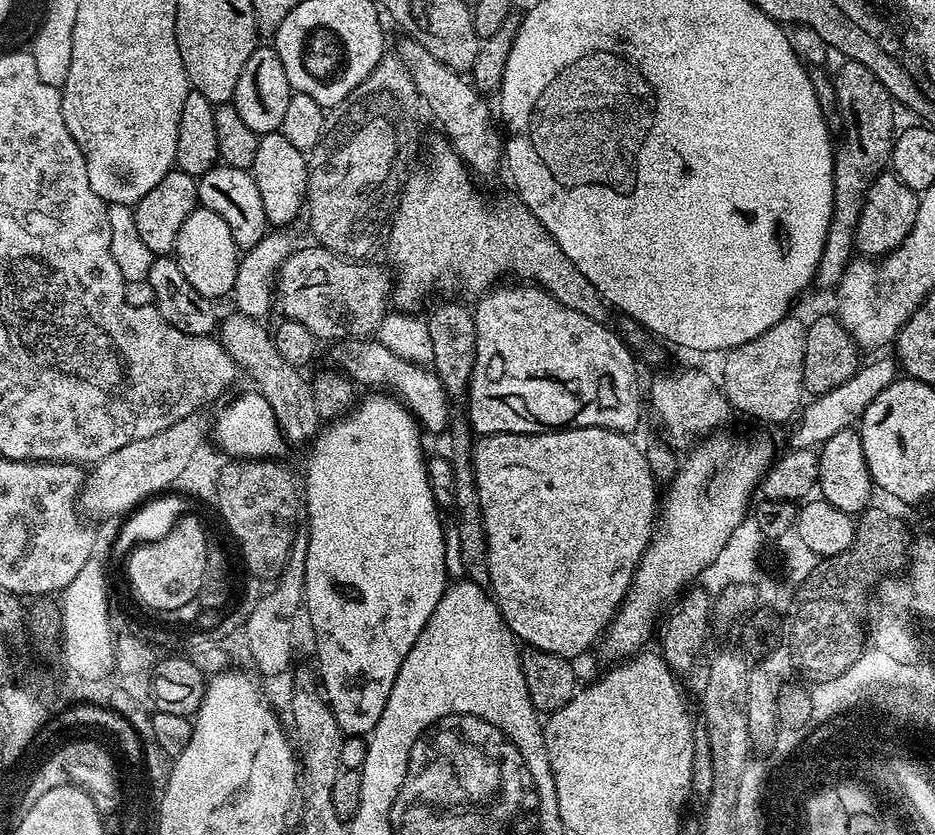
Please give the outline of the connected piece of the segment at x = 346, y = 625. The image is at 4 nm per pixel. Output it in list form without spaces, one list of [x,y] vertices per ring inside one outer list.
[[[368,394],[368,397],[361,399],[359,403],[353,407],[352,411],[341,416],[338,420],[333,420],[327,426],[321,427],[318,435],[311,441],[310,447],[307,449],[308,461],[304,464],[304,480],[302,476],[302,508],[308,512],[308,525],[306,531],[308,533],[308,546],[306,556],[306,574],[304,575],[304,602],[303,607],[308,608],[308,620],[312,623],[312,632],[316,635],[316,656],[320,659],[320,668],[318,667],[318,680],[322,685],[323,695],[326,697],[329,706],[332,708],[334,718],[338,722],[340,731],[345,737],[352,736],[367,737],[374,730],[374,726],[378,722],[378,718],[382,718],[382,710],[386,706],[386,698],[390,698],[390,690],[394,686],[394,678],[398,678],[398,670],[402,666],[402,662],[406,658],[406,654],[410,654],[410,646],[414,646],[414,642],[418,642],[418,634],[422,634],[422,630],[426,626],[426,622],[430,618],[430,614],[434,614],[434,606],[438,606],[438,602],[442,598],[444,589],[448,587],[450,579],[446,570],[446,546],[444,545],[445,521],[440,521],[441,509],[438,507],[432,487],[428,481],[428,460],[424,456],[424,448],[420,445],[420,436],[422,437],[422,429],[415,416],[412,415],[410,409],[406,405],[401,404],[395,396],[391,394]]]

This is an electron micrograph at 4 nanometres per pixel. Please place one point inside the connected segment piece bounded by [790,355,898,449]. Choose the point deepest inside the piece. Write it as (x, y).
(841, 408)

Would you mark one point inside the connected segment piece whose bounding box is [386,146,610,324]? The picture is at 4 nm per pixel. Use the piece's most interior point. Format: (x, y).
(443, 234)

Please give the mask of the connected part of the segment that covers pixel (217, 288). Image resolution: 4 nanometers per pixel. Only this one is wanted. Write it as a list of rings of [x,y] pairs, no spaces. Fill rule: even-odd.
[[[198,206],[190,218],[182,222],[182,230],[178,230],[174,259],[182,274],[186,274],[186,282],[190,282],[198,294],[216,302],[219,301],[219,296],[224,296],[227,292],[229,295],[235,289],[242,256],[230,235],[230,226],[226,226],[226,222],[222,222],[214,210]]]

